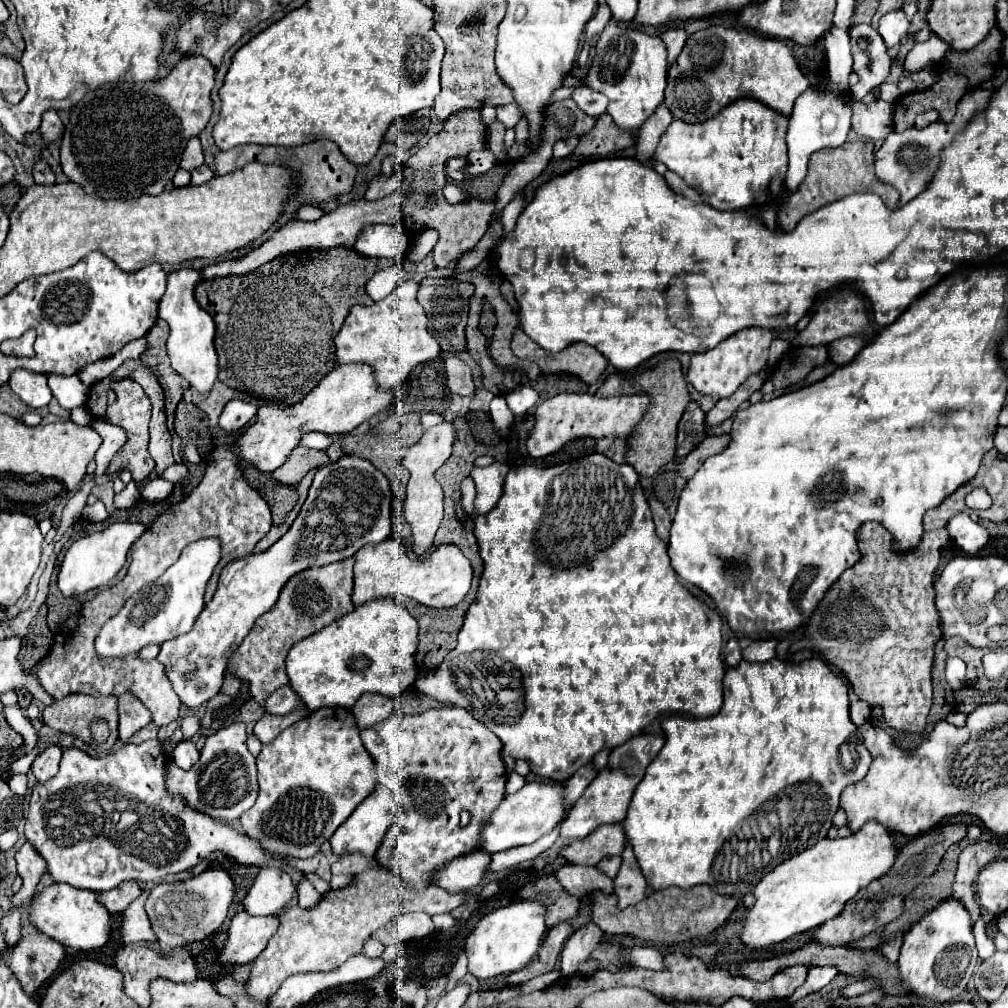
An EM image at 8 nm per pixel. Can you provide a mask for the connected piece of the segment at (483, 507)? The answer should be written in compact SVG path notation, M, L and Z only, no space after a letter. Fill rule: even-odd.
M493 462L491 466L485 468L473 468L471 478L475 480L477 486L477 500L475 500L477 514L487 514L497 504L503 492L503 480L507 476L507 470L509 466L501 462Z

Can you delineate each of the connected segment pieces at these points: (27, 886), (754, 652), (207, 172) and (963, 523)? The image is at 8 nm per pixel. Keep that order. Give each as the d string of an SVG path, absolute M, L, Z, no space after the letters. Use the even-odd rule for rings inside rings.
M25 842L25 844L19 848L15 860L17 860L17 872L19 872L19 876L23 878L23 886L21 886L21 890L13 896L13 900L17 900L17 898L31 898L31 896L35 894L35 886L37 886L39 878L41 878L41 876L45 874L45 870L47 870L47 866L45 866L43 858L39 858L39 854L37 854L37 850L31 846L31 842Z
M759 638L743 650L743 658L749 662L767 662L767 660L775 658L777 644L779 642L775 638Z
M201 164L199 168L191 170L191 184L205 184L205 182L209 182L213 176L215 176L213 170L211 170L207 164Z
M965 512L955 514L947 522L947 530L951 540L967 554L977 554L991 538L991 534L977 522L973 522Z

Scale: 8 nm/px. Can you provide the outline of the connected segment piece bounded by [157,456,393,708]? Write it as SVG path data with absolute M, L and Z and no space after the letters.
M341 456L337 462L321 466L315 472L313 484L309 488L309 496L307 496L301 512L297 514L295 522L291 524L291 528L265 552L231 560L221 570L217 592L215 592L213 600L199 614L193 630L171 642L163 642L157 660L165 666L165 674L171 682L175 694L181 698L181 702L189 708L199 708L201 704L205 704L209 698L213 698L219 692L219 688L223 684L223 676L227 672L229 658L235 654L235 650L239 648L243 638L249 634L253 622L275 606L275 602L279 600L279 594L289 578L293 578L295 574L309 570L309 568L319 568L319 566L327 566L327 564L351 558L365 544L379 544L379 542L387 540L391 536L391 528L393 528L391 500L393 500L393 488L391 488L389 478L381 470L377 470L369 460L363 460L357 456Z

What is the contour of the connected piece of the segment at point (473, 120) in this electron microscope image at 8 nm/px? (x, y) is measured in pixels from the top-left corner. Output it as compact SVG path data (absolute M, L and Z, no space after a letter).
M459 110L445 120L443 130L433 134L429 142L419 148L401 168L401 184L405 184L405 194L401 202L403 210L403 228L409 238L425 232L435 230L439 240L431 252L433 262L437 268L445 268L451 262L459 260L461 254L475 248L481 240L485 230L489 228L491 214L495 212L495 200L479 200L469 198L459 204L449 204L443 196L443 188L447 184L447 162L451 158L465 158L471 150L485 150L487 146L487 126L483 124L479 110Z

